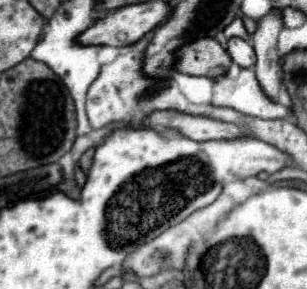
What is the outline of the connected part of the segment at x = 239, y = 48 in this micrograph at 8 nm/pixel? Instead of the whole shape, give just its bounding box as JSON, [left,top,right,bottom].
[228,38,256,68]

